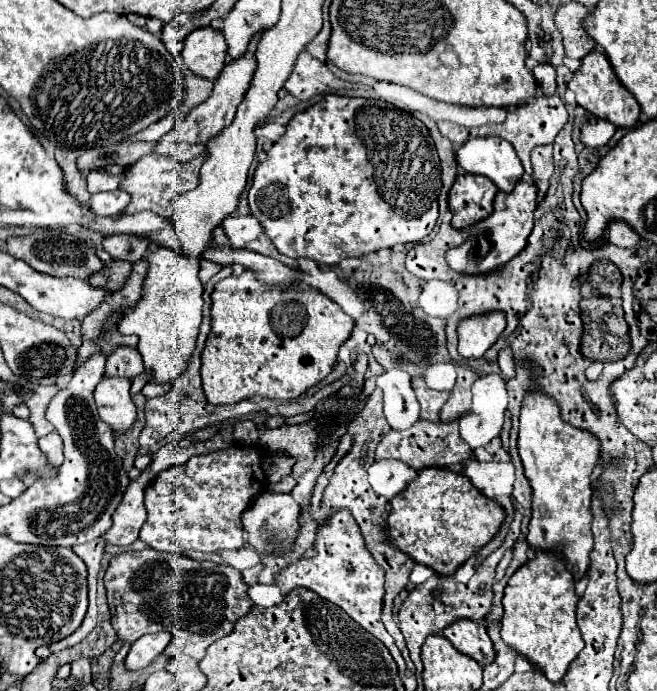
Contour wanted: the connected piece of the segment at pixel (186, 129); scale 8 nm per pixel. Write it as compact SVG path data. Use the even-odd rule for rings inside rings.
M255 36L255 40L251 40L251 48L247 50L247 56L243 56L243 60L235 60L229 62L223 72L219 74L219 78L215 80L213 92L211 96L195 106L185 118L181 118L165 136L159 138L159 142L153 146L155 154L165 154L175 158L177 162L185 164L195 156L205 154L205 144L211 136L215 136L215 132L219 132L219 128L225 128L227 124L231 124L231 120L235 118L235 108L241 104L243 100L243 92L247 92L247 84L251 82L251 72L255 70L255 44L259 44L259 36Z

